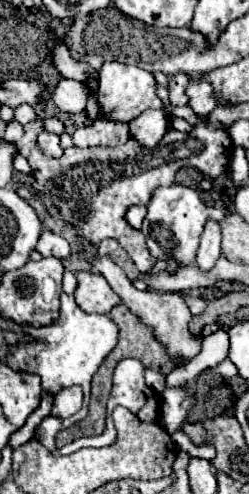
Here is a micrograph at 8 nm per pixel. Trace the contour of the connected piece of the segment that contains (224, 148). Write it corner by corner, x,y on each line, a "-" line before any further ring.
36,118
24,126
24,136
16,142
20,154
34,168
34,184
32,188
44,194
44,198
52,198
52,204
60,208
66,222
78,228
82,242
98,244
104,238
116,238
124,250
134,260
140,272
148,272
154,264
154,258
146,246
144,234
126,224
124,214
132,204
148,204
148,198
156,186
174,184
174,176
182,166
192,166
200,170
210,180
218,178
228,170
232,140
226,130
210,128
206,124
194,124
190,132
168,130
164,138
154,146
146,148
134,138
130,138
122,146
114,148
68,148
60,158
50,158
42,154
36,144
36,134
44,130
42,118

